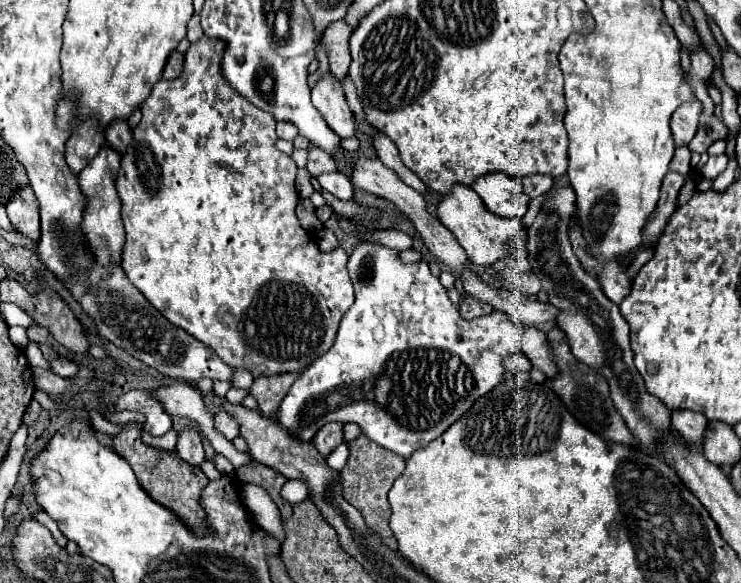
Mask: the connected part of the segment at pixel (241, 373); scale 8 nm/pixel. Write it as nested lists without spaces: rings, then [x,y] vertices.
[[[235,369],[231,385],[237,387],[237,389],[249,389],[253,385],[253,375],[249,371],[245,371],[245,369]]]

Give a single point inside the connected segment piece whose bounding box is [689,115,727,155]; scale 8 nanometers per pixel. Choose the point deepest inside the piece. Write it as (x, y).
(710, 129)

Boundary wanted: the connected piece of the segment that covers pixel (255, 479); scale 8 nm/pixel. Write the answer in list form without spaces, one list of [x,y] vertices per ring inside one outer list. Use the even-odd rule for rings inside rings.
[[[251,461],[239,469],[235,469],[235,475],[243,481],[243,483],[255,483],[261,485],[263,489],[267,489],[267,493],[271,495],[271,499],[275,501],[275,505],[281,511],[281,517],[287,519],[291,513],[291,503],[285,503],[285,499],[281,499],[281,487],[285,485],[285,477],[281,477],[277,471],[273,471],[273,467],[267,467],[259,461]]]

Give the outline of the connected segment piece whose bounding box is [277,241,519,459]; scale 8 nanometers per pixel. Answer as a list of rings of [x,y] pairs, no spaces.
[[[359,241],[347,269],[355,287],[355,303],[343,315],[333,347],[313,361],[291,385],[277,411],[277,423],[291,437],[305,443],[325,423],[357,423],[369,439],[407,459],[413,451],[447,431],[479,397],[503,381],[505,369],[501,359],[519,351],[517,325],[509,323],[503,311],[471,321],[461,319],[447,289],[429,271],[427,263],[407,265],[399,259],[399,251],[375,241]]]

